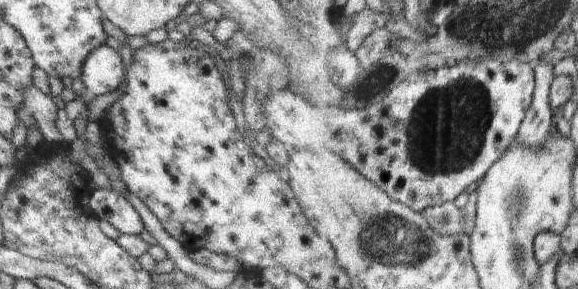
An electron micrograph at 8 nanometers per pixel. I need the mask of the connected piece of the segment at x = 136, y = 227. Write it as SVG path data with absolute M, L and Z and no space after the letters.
M92 188L89 207L98 220L110 223L120 234L140 236L145 229L136 209L111 188Z

